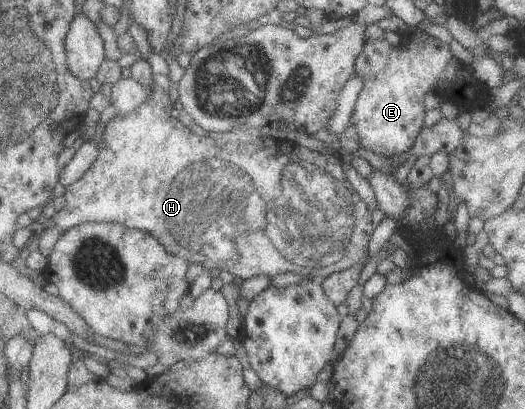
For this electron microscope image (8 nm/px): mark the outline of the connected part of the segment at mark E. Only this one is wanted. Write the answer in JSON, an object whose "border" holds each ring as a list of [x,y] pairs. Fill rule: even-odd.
{"border":[[[432,37],[426,38],[423,44],[410,41],[403,43],[401,47],[390,46],[383,38],[366,39],[363,50],[356,58],[353,70],[354,74],[362,78],[362,89],[353,107],[352,125],[358,135],[359,148],[371,151],[378,156],[393,157],[408,154],[422,128],[426,112],[423,106],[426,92],[442,90],[444,98],[452,100],[455,106],[462,106],[463,110],[490,105],[489,93],[478,92],[478,88],[483,90],[486,86],[474,78],[472,68],[460,66],[459,60],[450,54],[449,45]]]}

